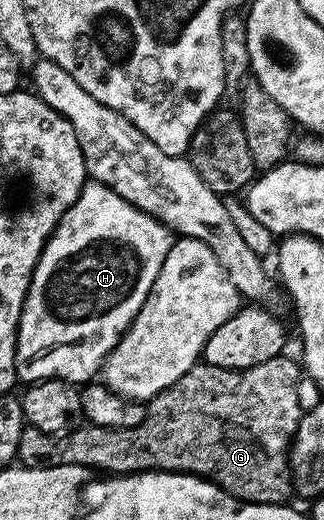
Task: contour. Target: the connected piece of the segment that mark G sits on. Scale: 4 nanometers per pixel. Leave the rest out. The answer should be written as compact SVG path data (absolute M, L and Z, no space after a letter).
M280 353L269 361L261 361L261 365L253 365L244 371L230 371L214 367L202 361L195 364L194 367L183 374L181 378L173 385L166 387L161 393L157 393L146 404L147 416L141 421L141 425L132 427L102 427L87 423L77 428L76 431L70 431L68 435L50 435L41 433L41 429L30 425L24 426L19 442L18 462L25 467L52 467L53 465L81 465L82 467L95 471L108 471L106 474L111 477L120 475L133 475L145 471L174 471L181 475L198 475L200 479L209 479L217 484L225 493L229 493L240 503L278 503L286 504L289 497L292 498L292 475L290 467L290 457L288 452L291 450L291 442L297 433L298 423L301 421L304 410L301 401L297 401L297 385L301 378L301 367L298 362L286 359L286 354Z

